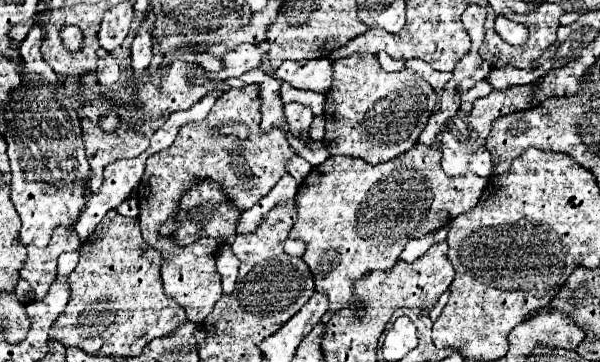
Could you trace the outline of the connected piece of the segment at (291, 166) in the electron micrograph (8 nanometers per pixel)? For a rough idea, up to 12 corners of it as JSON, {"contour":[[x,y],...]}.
{"contour":[[292,156],[286,162],[286,172],[302,184],[312,170],[300,156]]}

